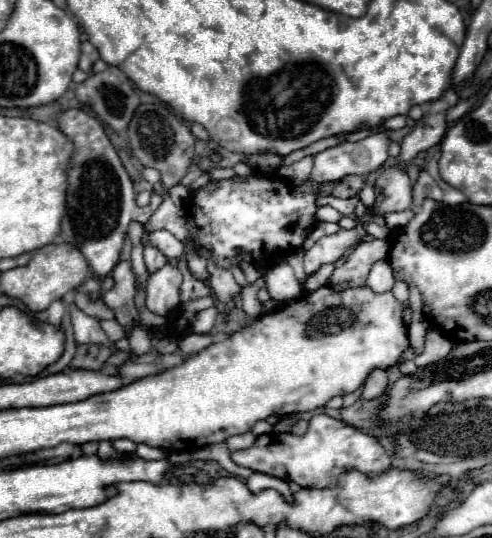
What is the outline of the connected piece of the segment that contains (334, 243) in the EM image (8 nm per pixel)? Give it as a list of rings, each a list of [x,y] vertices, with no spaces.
[[[355,218],[355,220],[357,220],[355,228],[351,228],[351,230],[341,228],[339,232],[335,232],[331,236],[323,236],[313,244],[313,248],[309,248],[305,252],[303,266],[305,266],[307,276],[317,272],[323,264],[333,264],[347,248],[351,248],[355,244],[355,238],[361,238],[367,234],[365,220],[361,220],[361,218]]]

